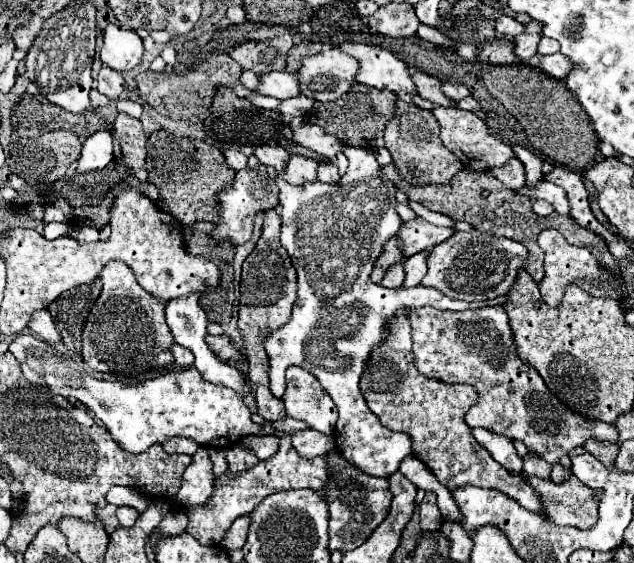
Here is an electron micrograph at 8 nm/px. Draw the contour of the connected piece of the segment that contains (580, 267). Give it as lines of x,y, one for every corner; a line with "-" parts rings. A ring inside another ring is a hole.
544,230
540,236
538,236
538,246
544,250
546,258
544,258
544,268
546,268
546,274
544,274
544,280
540,282
540,294
542,294
542,300
548,304
548,306
558,306
560,298
564,296
564,290
568,284
572,284
574,280
578,278
588,278
588,280
594,280
594,278
614,278
608,270
604,270
596,258
592,258
592,252
588,248
582,248
582,246
572,246
564,240
564,236
558,232
558,230

